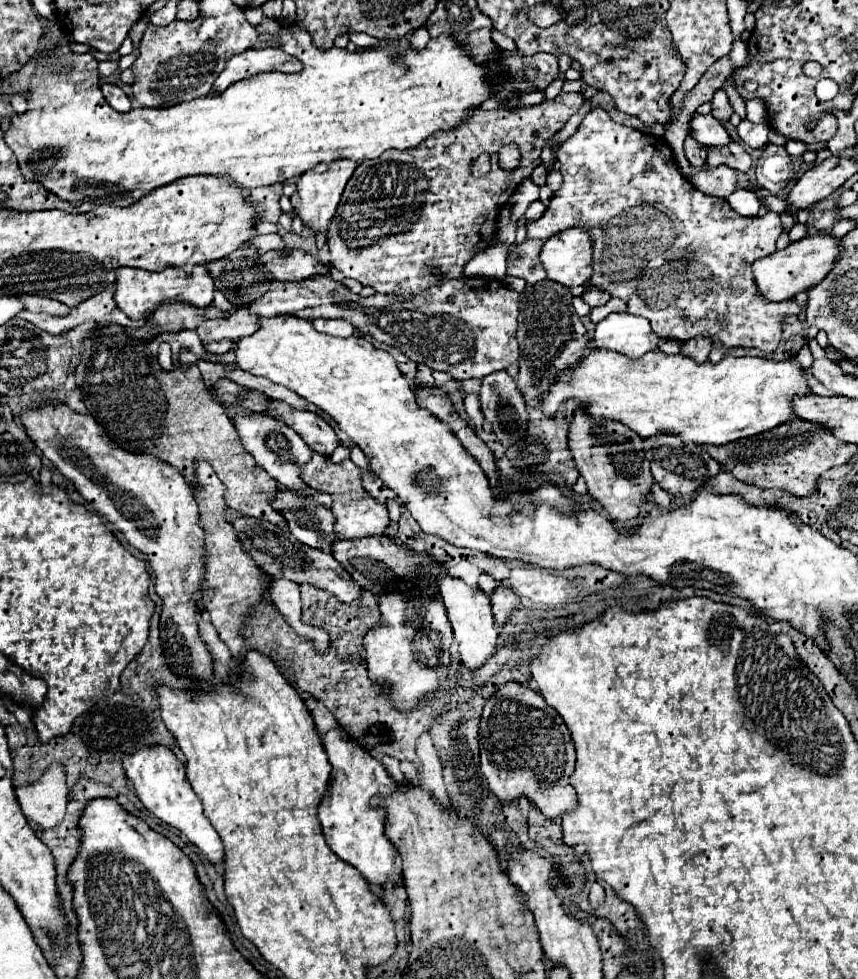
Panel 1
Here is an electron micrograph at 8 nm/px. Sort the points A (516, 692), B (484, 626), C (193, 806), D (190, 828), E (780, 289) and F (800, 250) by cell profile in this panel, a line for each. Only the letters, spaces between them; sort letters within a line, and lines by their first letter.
A
B
C D
E F

